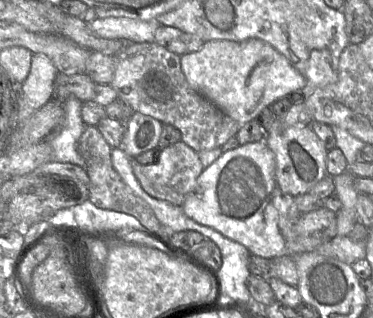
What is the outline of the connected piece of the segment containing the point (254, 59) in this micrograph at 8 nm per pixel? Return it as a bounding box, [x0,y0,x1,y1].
[181,39,308,126]

